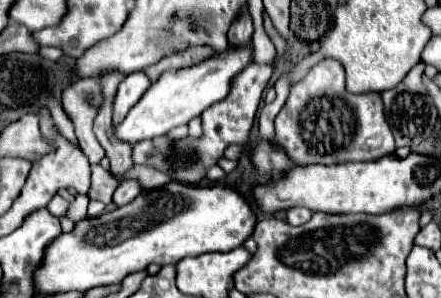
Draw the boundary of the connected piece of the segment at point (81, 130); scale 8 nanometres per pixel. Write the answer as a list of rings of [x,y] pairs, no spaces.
[[[79,78],[63,88],[61,104],[75,126],[75,134],[81,150],[91,164],[99,164],[105,150],[93,134],[93,120],[105,102],[105,94],[99,78]]]

